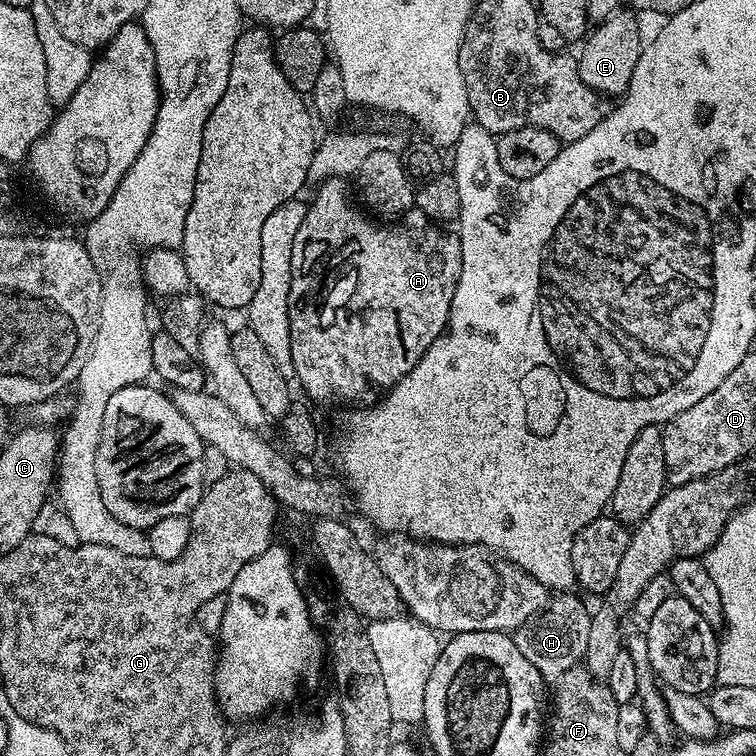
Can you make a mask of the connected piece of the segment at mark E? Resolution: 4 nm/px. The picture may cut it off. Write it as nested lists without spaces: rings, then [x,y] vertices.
[[[621,10],[599,21],[589,31],[582,44],[584,49],[578,55],[578,67],[582,82],[586,82],[590,90],[601,92],[606,98],[619,98],[627,93],[634,66],[638,66],[642,51],[640,24],[636,20],[639,20],[637,13]]]

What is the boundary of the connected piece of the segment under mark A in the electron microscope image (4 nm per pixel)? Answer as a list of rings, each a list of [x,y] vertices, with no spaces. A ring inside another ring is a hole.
[[[344,178],[327,179],[315,189],[316,197],[307,201],[308,209],[302,227],[294,237],[294,246],[290,254],[290,358],[292,359],[291,371],[296,372],[304,392],[312,400],[320,404],[328,404],[332,399],[345,400],[348,406],[360,406],[365,402],[372,402],[402,378],[410,374],[418,366],[418,362],[430,350],[430,346],[439,338],[444,329],[448,327],[450,310],[454,302],[454,290],[458,290],[458,278],[462,274],[462,246],[459,235],[455,231],[447,232],[447,227],[431,220],[426,214],[412,210],[407,213],[408,232],[395,232],[384,224],[375,224],[367,220],[356,209],[354,201],[348,197],[349,181]]]

